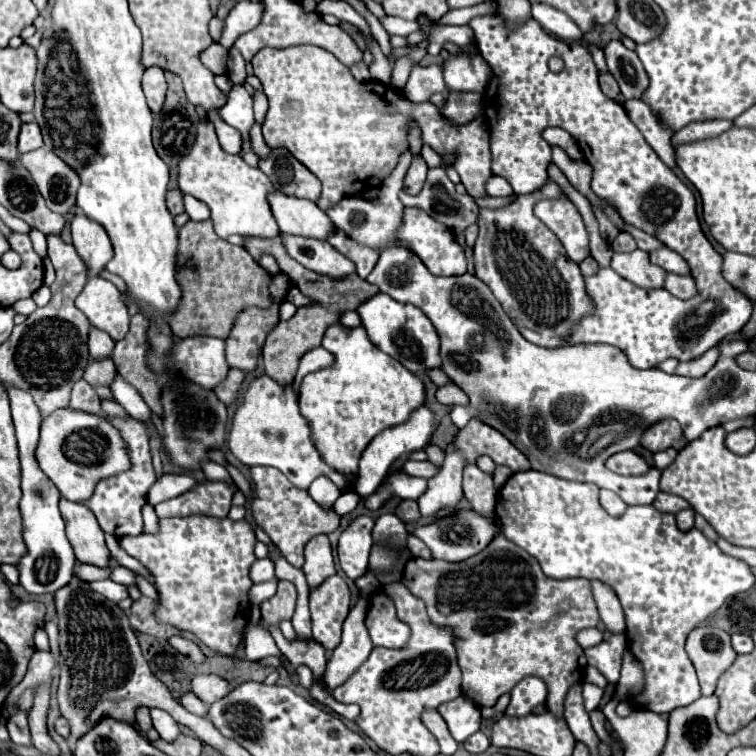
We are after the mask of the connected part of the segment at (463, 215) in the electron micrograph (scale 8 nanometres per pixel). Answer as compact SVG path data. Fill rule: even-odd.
M429 171L423 191L417 197L401 197L405 207L425 209L435 221L445 223L453 231L465 231L477 223L479 207L469 195L459 195L445 171Z

